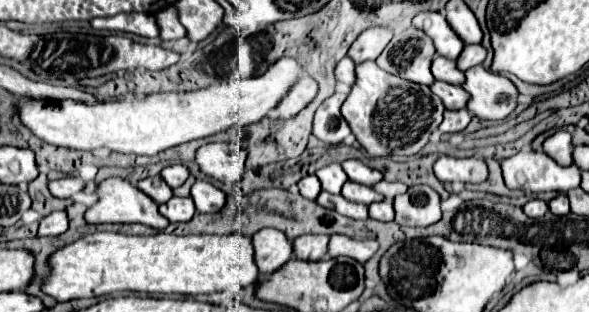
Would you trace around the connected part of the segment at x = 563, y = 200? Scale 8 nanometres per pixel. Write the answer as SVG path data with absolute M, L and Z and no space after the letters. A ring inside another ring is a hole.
M560 194L560 196L556 196L550 204L550 212L552 214L556 214L556 216L566 216L568 212L570 212L570 206L568 206L568 198L564 196L564 194Z

